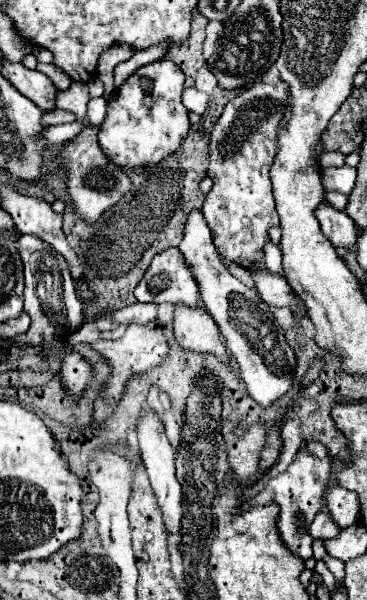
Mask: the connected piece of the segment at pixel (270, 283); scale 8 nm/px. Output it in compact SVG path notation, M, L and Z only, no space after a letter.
M265 270L251 272L251 276L255 280L255 288L257 288L259 296L269 306L289 308L289 310L295 310L299 316L307 316L307 310L305 310L303 300L299 300L299 296L295 296L295 292L291 290L291 286L287 284L287 280L283 276L269 274Z

